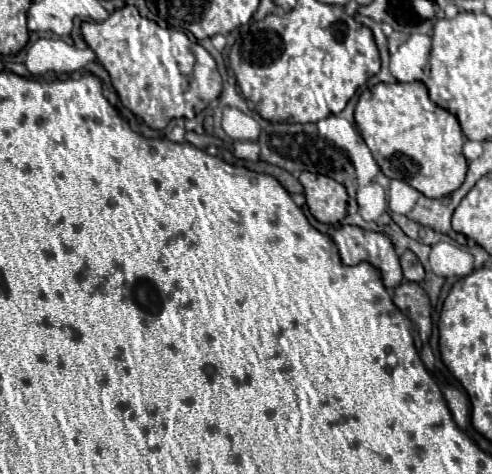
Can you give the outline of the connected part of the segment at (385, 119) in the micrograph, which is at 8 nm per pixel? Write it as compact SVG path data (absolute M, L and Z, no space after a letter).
M378 83L366 89L356 105L356 127L390 179L406 181L426 197L444 197L464 183L464 133L452 111L432 103L424 83Z

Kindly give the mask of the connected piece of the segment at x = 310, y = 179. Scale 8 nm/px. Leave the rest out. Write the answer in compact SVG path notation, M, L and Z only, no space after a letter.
M308 171L300 175L300 183L304 185L308 209L320 223L334 225L346 217L348 195L344 185L326 175L314 175Z

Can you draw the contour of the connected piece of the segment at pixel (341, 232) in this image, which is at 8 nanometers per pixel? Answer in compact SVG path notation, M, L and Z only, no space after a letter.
M342 225L334 233L334 241L340 249L344 265L358 265L362 261L374 265L382 273L386 289L396 289L404 281L398 255L388 235Z

